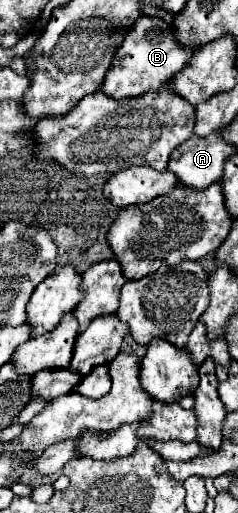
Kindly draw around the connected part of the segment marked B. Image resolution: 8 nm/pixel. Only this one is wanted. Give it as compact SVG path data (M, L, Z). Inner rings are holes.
M140 16L124 36L124 42L114 52L114 60L110 70L104 76L102 92L110 94L110 98L132 98L146 94L150 90L164 88L174 74L178 74L184 66L192 50L184 50L178 42L174 42L174 30L162 18Z

